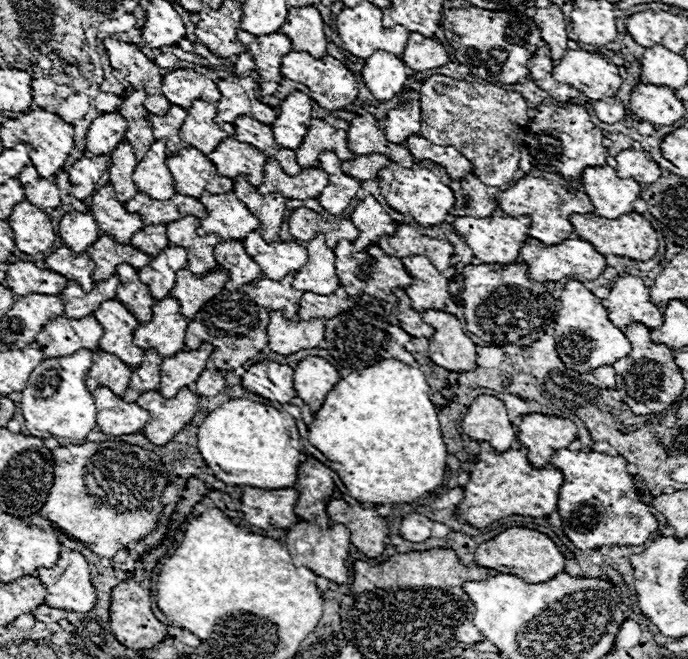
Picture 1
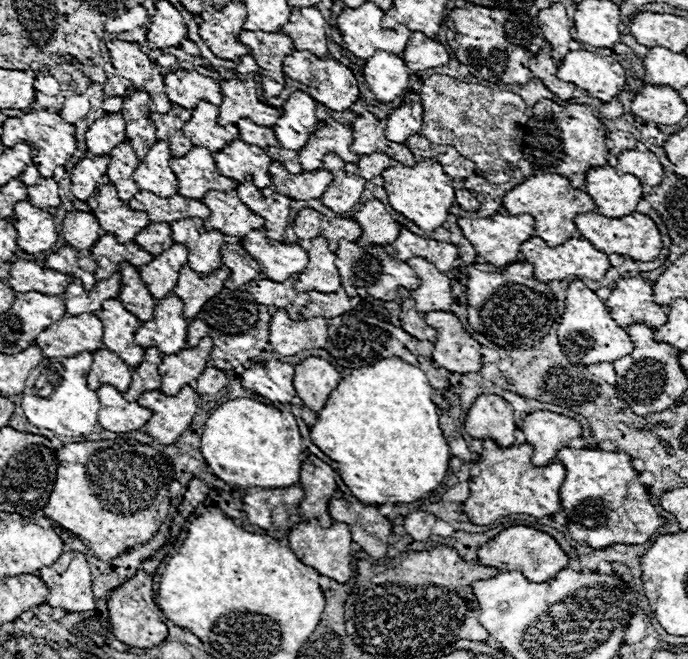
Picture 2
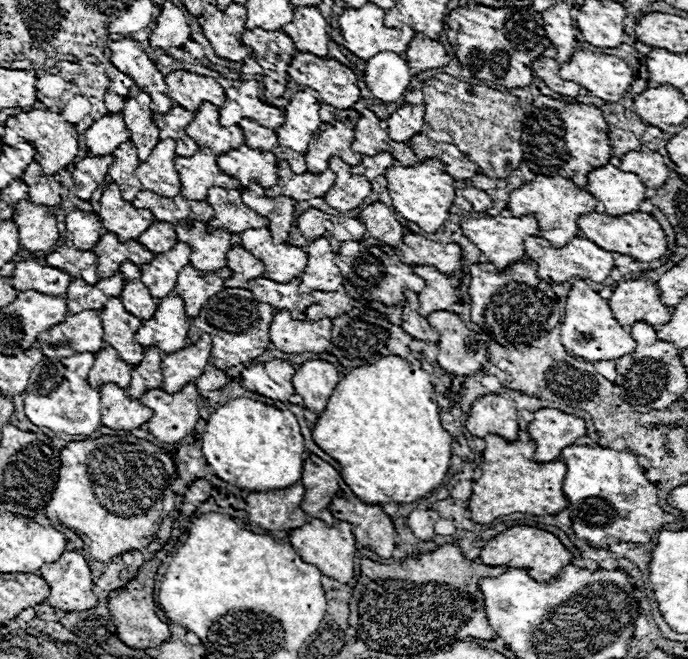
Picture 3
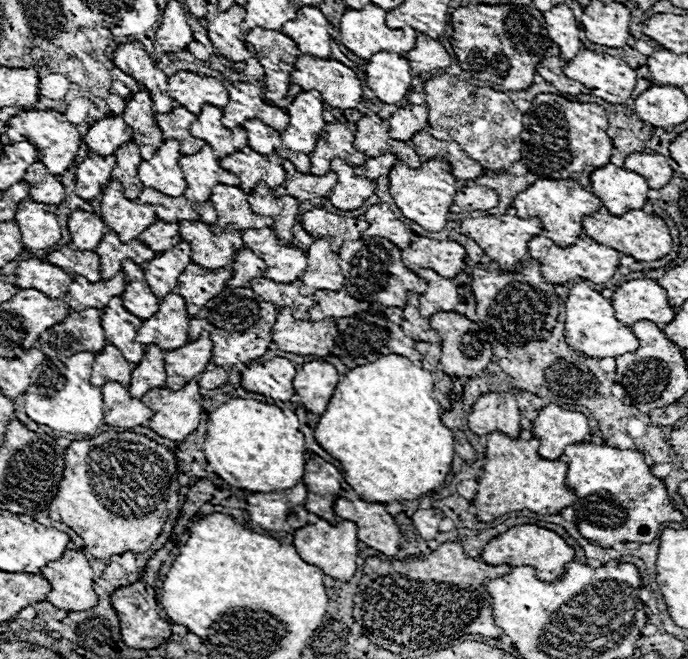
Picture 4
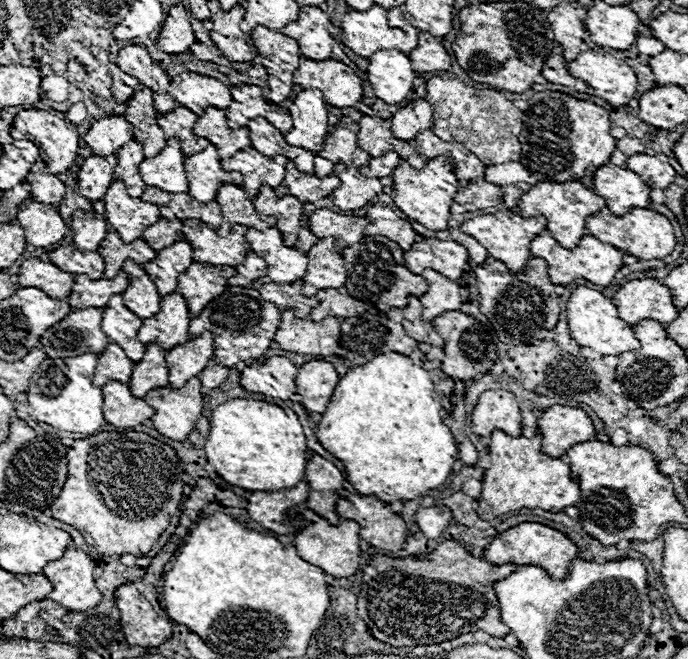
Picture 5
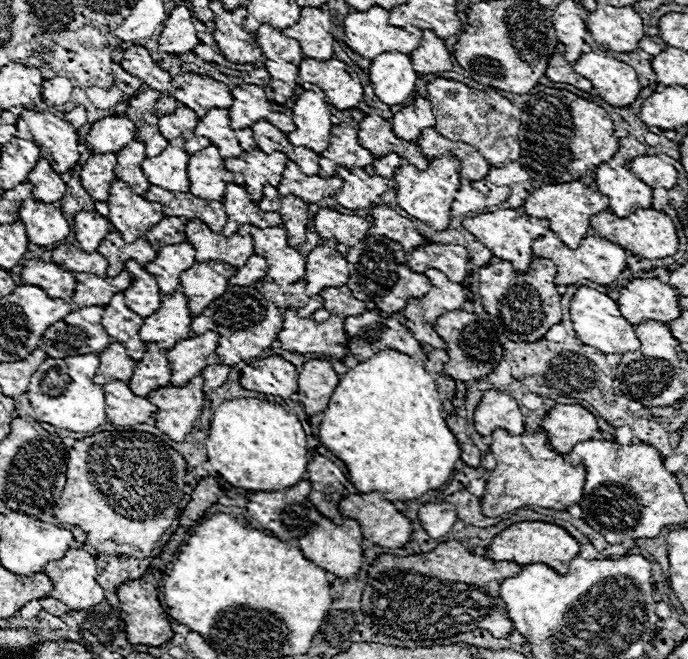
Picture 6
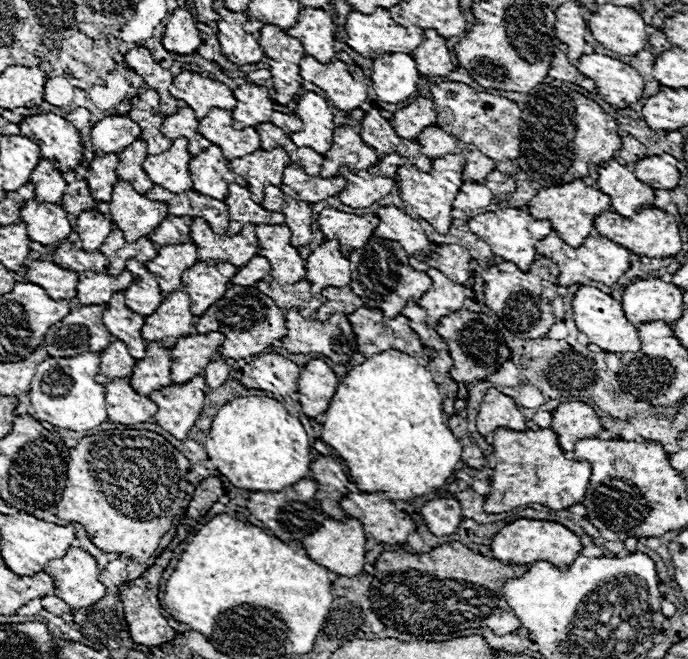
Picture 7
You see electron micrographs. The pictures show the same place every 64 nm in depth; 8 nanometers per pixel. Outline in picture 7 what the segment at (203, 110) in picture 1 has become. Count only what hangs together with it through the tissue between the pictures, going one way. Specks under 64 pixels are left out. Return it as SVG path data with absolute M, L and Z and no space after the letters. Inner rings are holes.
M214 108L212 112L208 112L208 116L204 120L200 120L198 132L204 138L208 138L212 144L220 146L224 156L228 156L228 160L242 158L246 154L252 154L252 152L260 150L258 132L254 128L234 130L230 110Z

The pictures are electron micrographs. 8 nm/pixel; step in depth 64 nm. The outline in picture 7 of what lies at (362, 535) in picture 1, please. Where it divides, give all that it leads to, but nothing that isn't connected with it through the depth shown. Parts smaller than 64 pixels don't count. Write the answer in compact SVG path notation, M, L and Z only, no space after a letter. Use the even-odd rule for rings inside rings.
M350 492L340 500L340 504L348 516L362 522L366 538L374 538L384 544L404 544L408 534L416 530L412 516L398 510L394 502L380 492Z

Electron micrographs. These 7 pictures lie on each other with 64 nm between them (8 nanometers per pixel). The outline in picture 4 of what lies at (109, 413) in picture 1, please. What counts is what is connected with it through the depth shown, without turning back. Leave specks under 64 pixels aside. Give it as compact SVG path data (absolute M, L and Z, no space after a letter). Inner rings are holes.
M108 382L102 386L104 396L104 420L110 426L134 428L146 424L154 412L142 404L142 400L132 398L128 388L118 382Z

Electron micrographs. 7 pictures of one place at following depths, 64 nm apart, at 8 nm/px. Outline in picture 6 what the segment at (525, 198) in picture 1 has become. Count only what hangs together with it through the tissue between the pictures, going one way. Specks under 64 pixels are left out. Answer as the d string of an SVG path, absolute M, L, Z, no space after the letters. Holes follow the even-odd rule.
M578 180L568 184L548 184L530 194L530 198L524 204L524 210L528 212L528 216L550 220L550 230L568 248L578 248L582 238L586 238L590 232L590 218L602 210L608 210L608 196L590 190L586 184Z

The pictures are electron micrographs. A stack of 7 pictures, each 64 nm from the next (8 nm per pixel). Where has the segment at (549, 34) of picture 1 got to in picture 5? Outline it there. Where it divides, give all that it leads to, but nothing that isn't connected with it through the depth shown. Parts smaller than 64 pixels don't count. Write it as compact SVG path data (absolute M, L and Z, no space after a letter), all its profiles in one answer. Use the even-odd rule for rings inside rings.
M568 2L558 4L550 14L548 14L548 22L552 24L554 36L556 40L562 44L564 48L564 58L570 62L574 60L580 52L586 52L588 46L582 40L582 34L586 32L582 20L576 14L576 8Z

